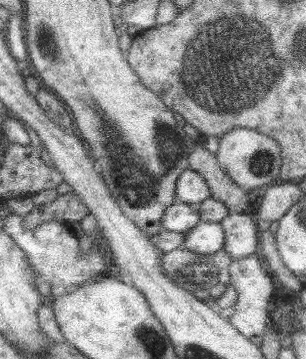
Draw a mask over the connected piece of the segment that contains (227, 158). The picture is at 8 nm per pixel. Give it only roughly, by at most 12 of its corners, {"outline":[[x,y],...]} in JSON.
{"outline":[[249,128],[219,139],[221,168],[247,190],[276,183],[281,144]]}

